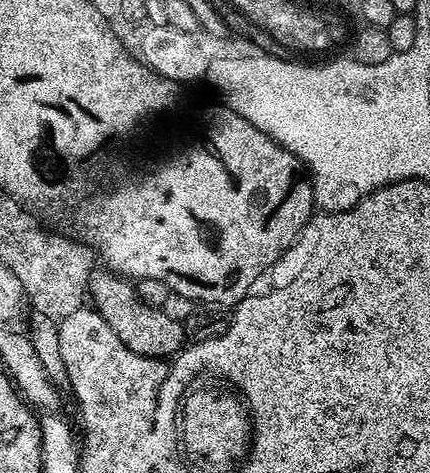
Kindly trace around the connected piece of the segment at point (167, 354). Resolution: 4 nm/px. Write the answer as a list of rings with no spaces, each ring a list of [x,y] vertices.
[[[96,274],[95,281],[92,281],[92,288],[95,290],[95,310],[102,316],[102,320],[106,320],[106,324],[110,324],[110,329],[118,336],[118,340],[122,340],[122,344],[126,344],[126,348],[130,348],[130,352],[138,352],[138,356],[147,358],[168,360],[184,349],[186,339],[183,321],[179,317],[171,318],[167,314],[169,312],[167,309],[146,304],[138,296],[135,285],[129,279],[122,278],[116,281],[116,278],[108,277],[108,274]]]

